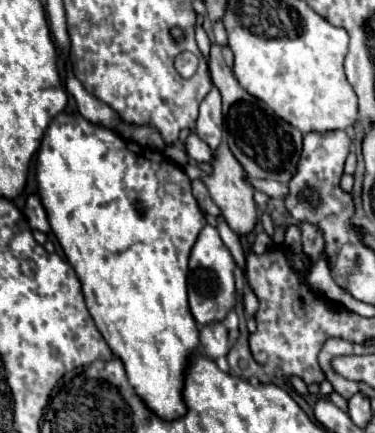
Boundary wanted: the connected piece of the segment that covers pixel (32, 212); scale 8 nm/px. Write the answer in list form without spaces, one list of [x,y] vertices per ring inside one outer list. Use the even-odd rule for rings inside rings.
[[[31,195],[31,197],[27,199],[27,205],[25,205],[25,217],[27,217],[31,229],[37,229],[37,231],[41,231],[41,233],[49,233],[51,227],[49,227],[45,209],[43,209],[43,205],[41,205],[41,201],[39,201],[37,195]]]

